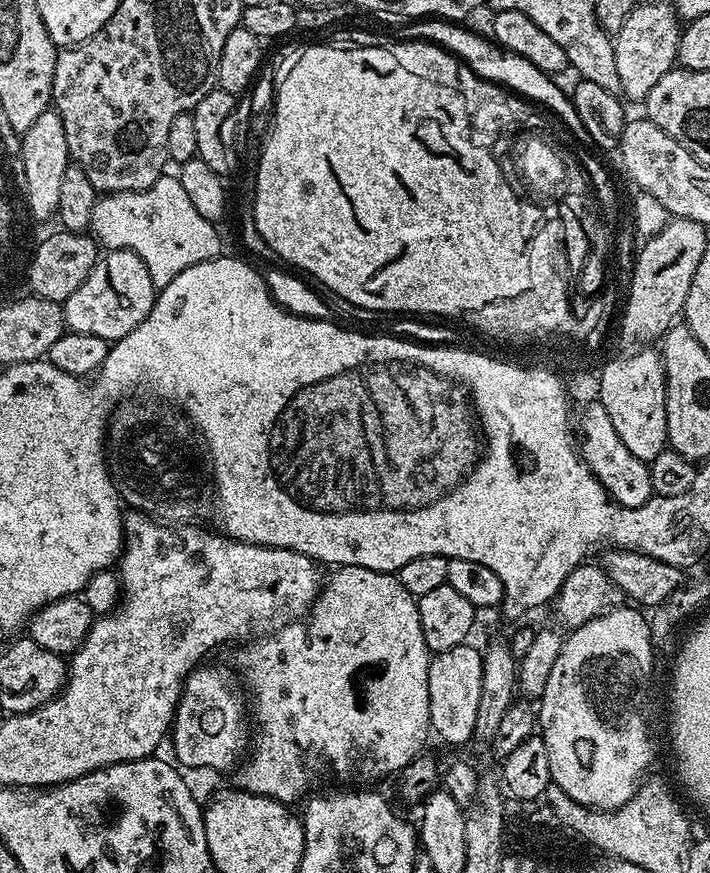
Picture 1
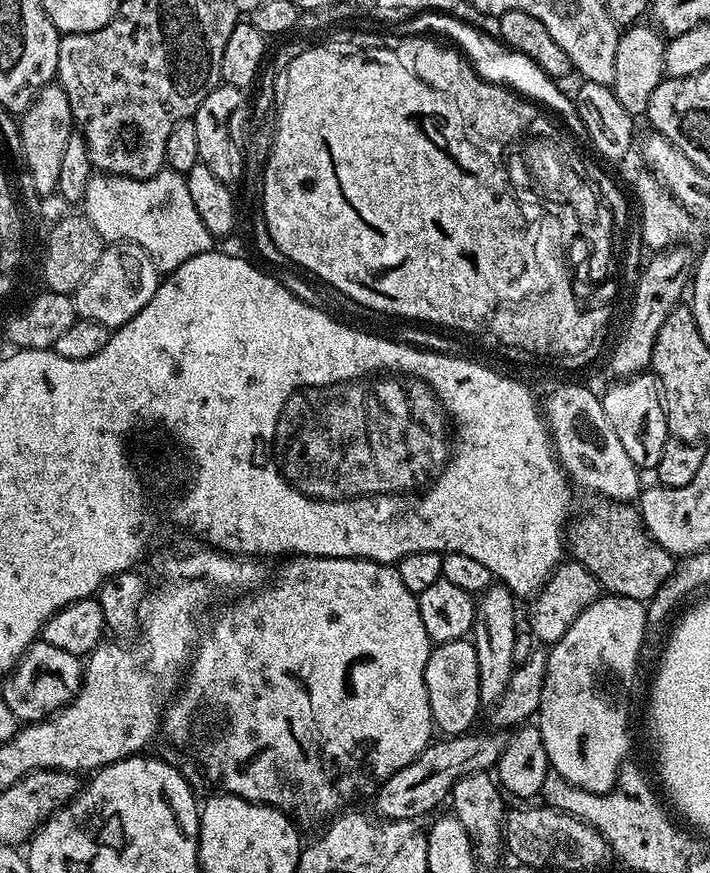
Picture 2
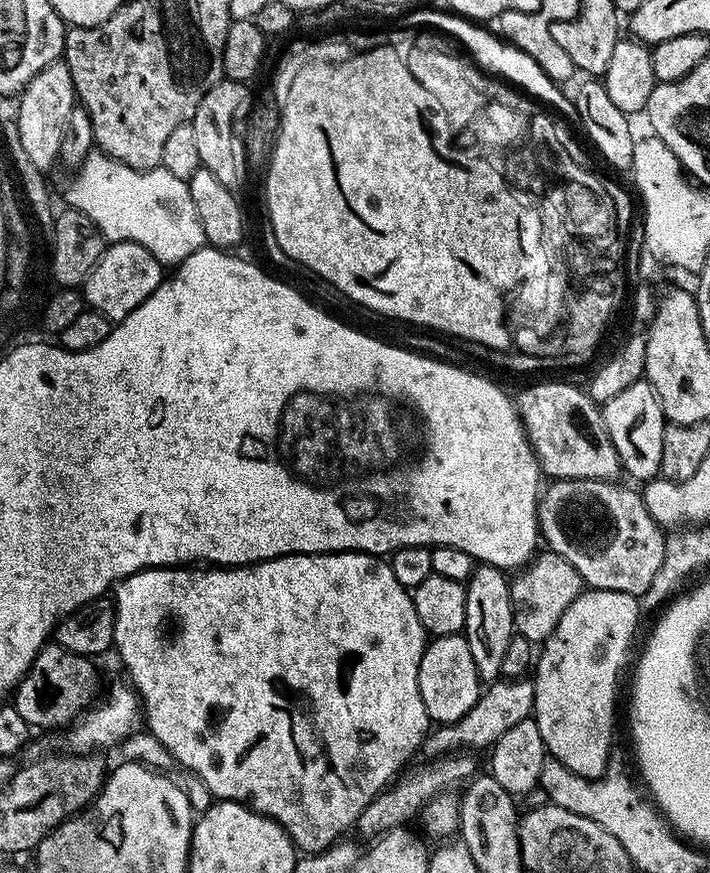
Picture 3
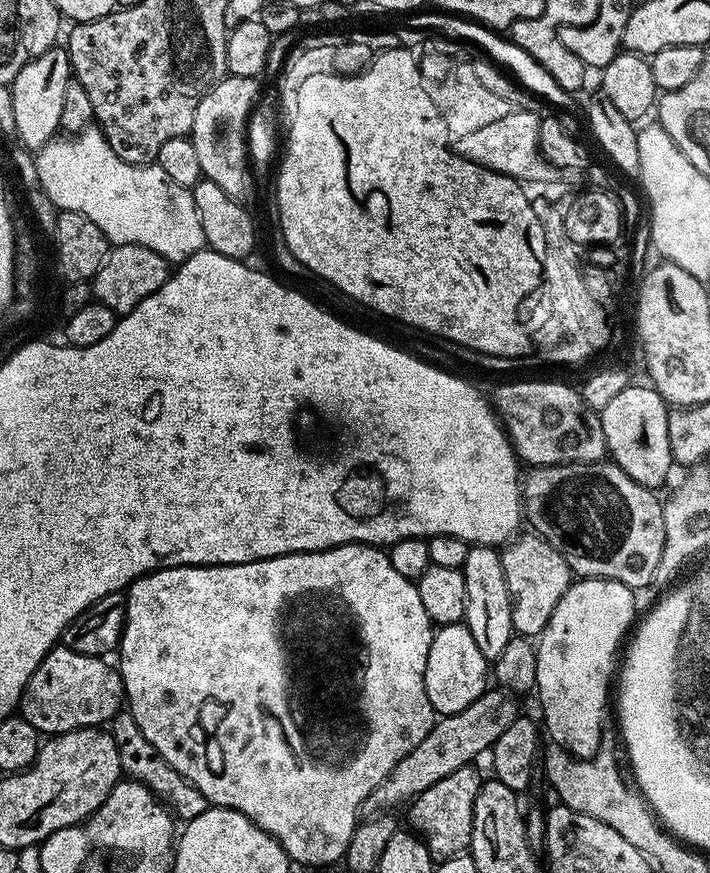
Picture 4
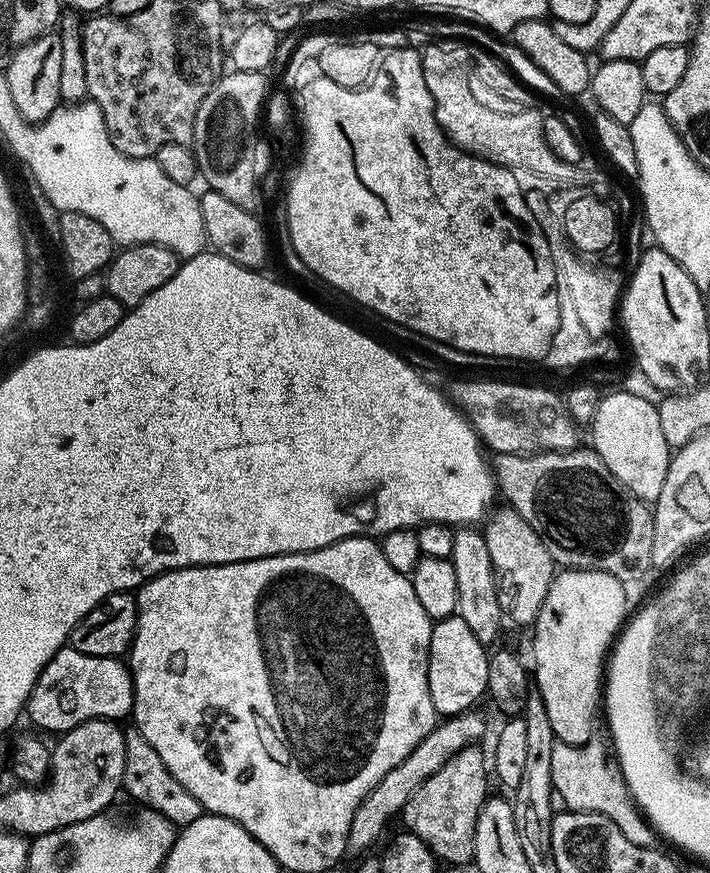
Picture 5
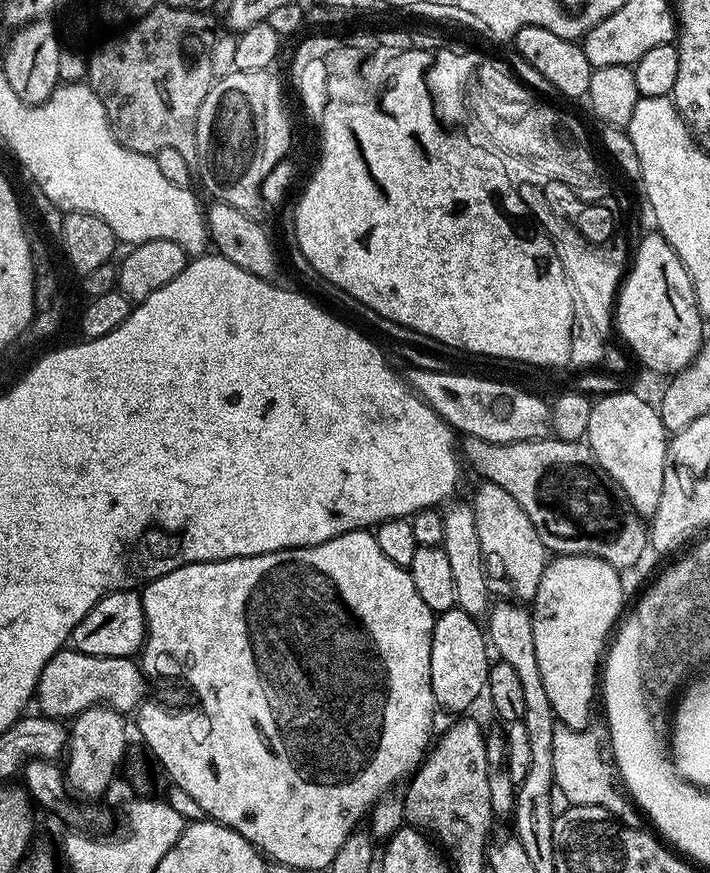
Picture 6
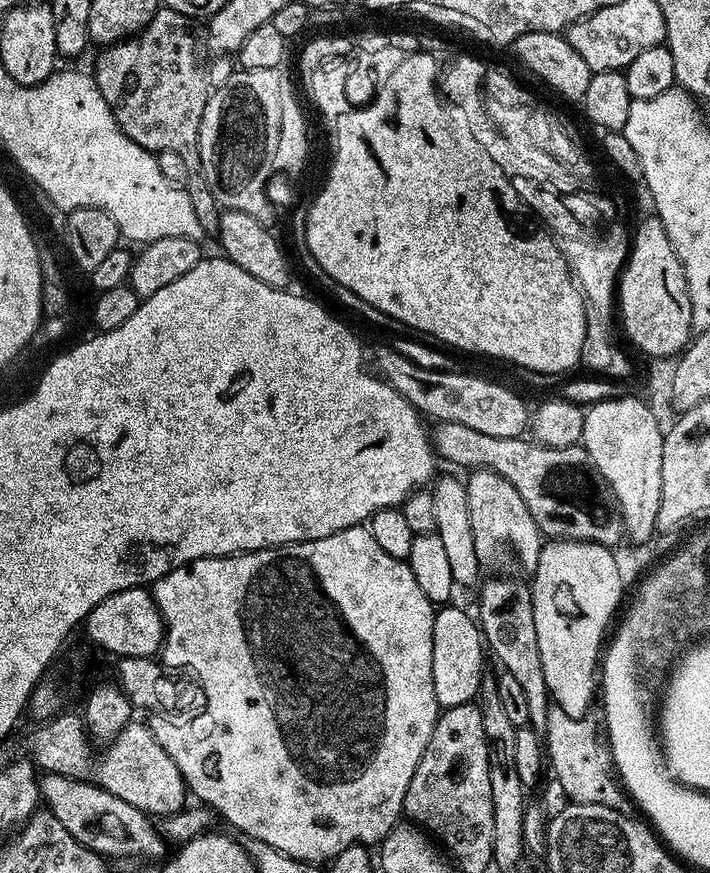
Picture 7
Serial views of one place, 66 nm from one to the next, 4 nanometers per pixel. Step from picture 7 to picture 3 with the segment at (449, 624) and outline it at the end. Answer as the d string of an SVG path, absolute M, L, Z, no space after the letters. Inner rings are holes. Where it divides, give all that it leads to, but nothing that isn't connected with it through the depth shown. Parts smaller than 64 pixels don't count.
M438 636L427 641L418 666L418 686L422 702L426 702L428 719L437 725L458 722L458 718L478 702L482 681L474 666L474 654L470 654L467 636Z

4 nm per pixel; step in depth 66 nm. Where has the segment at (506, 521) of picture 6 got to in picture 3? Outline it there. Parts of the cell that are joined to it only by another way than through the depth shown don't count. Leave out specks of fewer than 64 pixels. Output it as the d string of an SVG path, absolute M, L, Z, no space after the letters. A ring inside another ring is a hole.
M544 550L527 567L511 577L510 587L515 635L528 639L533 646L540 646L550 638L570 602L574 602L574 598L578 598L585 591L586 585L578 570L574 570L574 566L566 562L566 558L554 551Z

